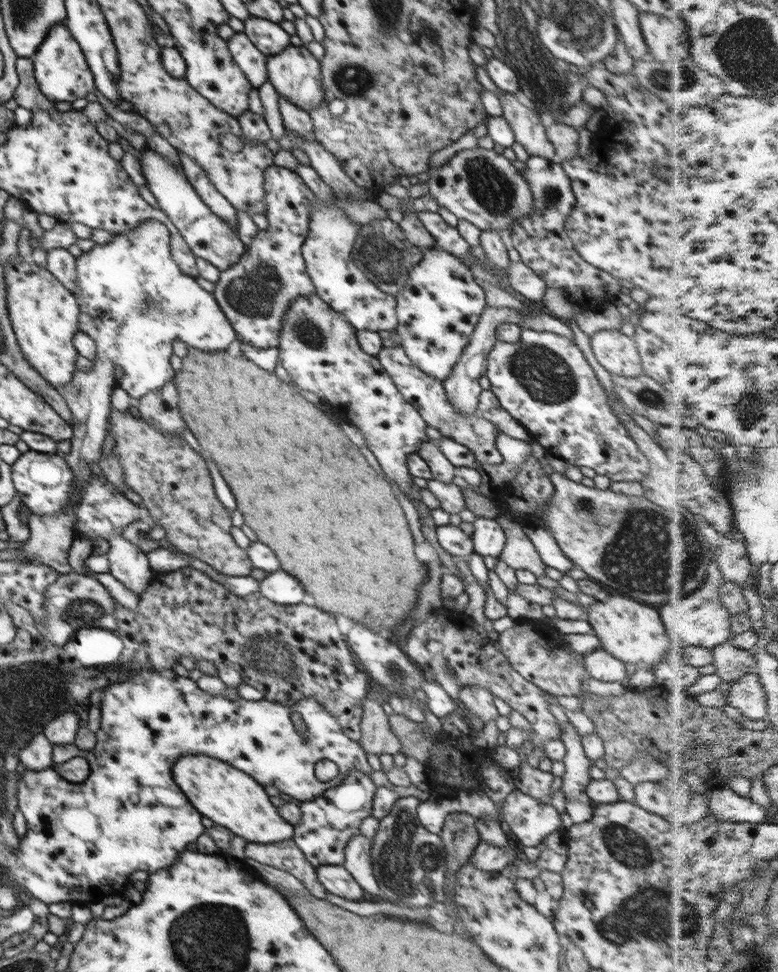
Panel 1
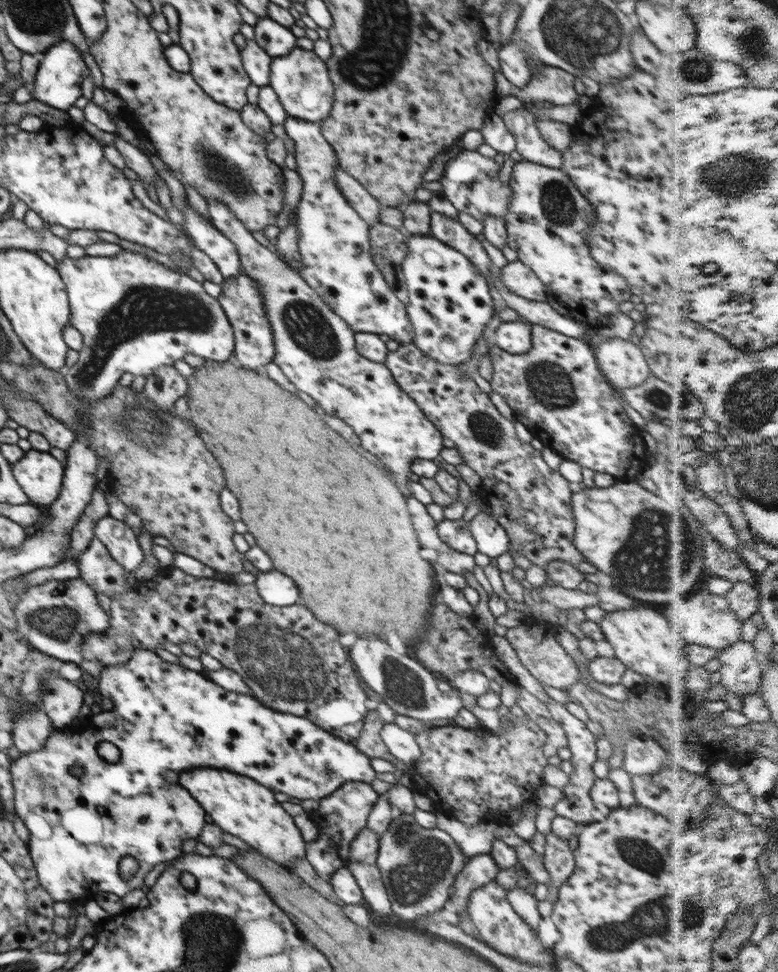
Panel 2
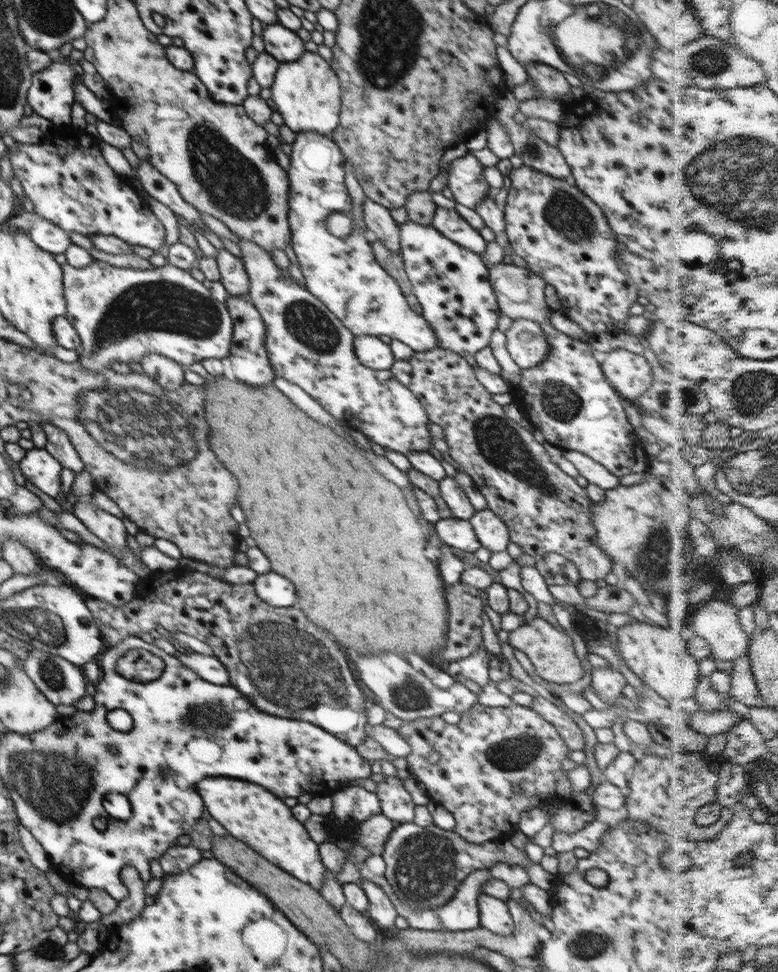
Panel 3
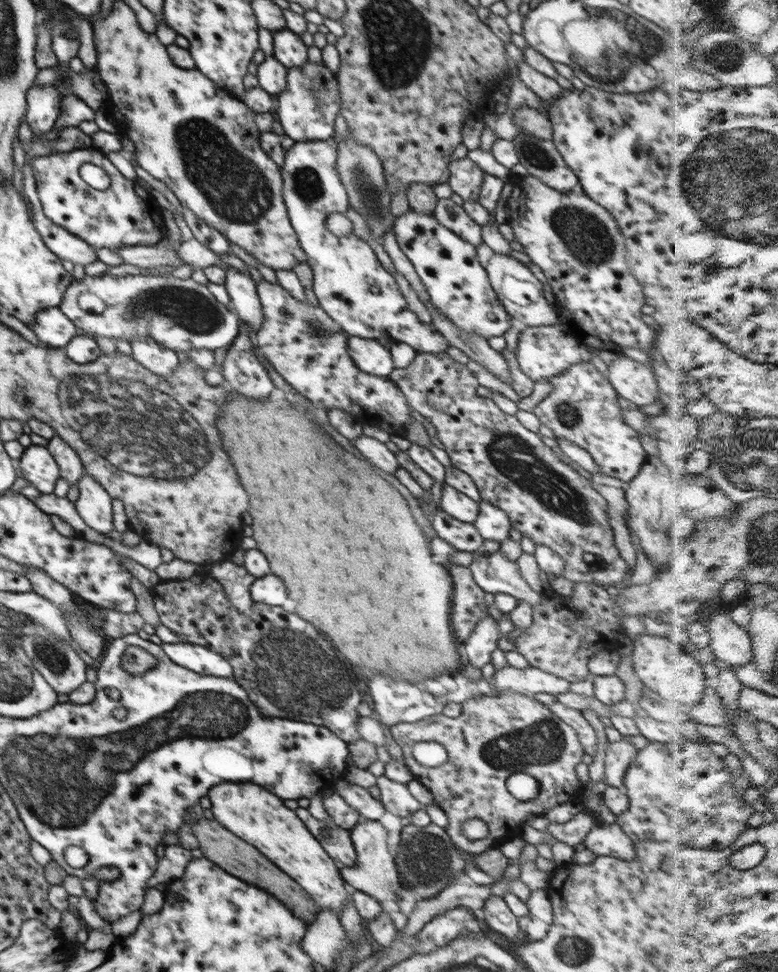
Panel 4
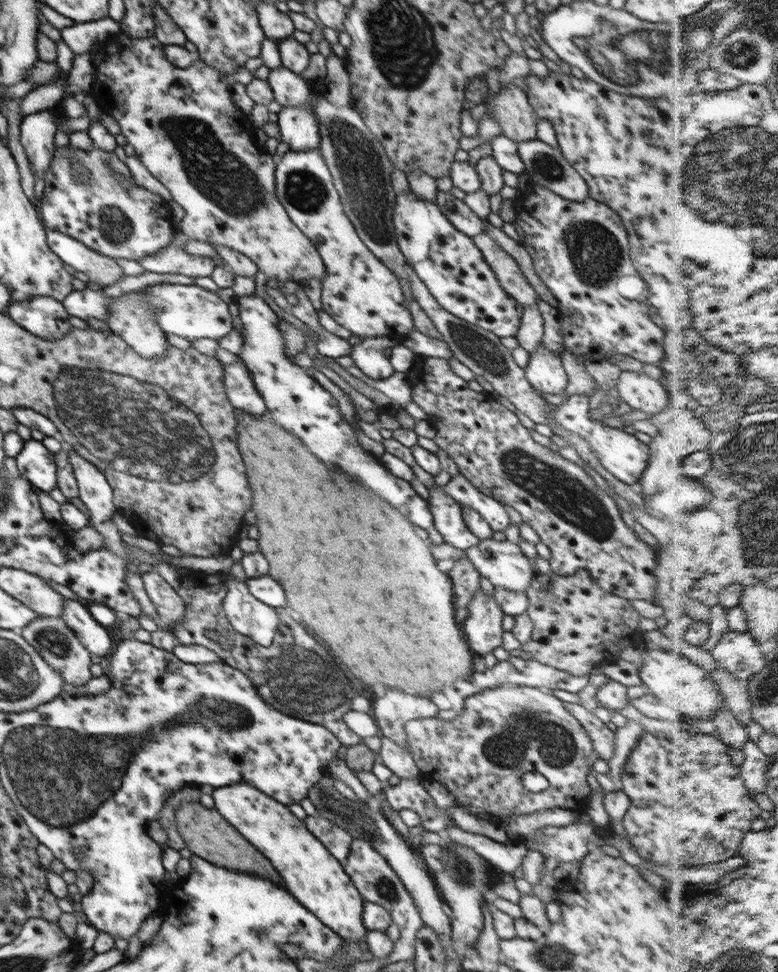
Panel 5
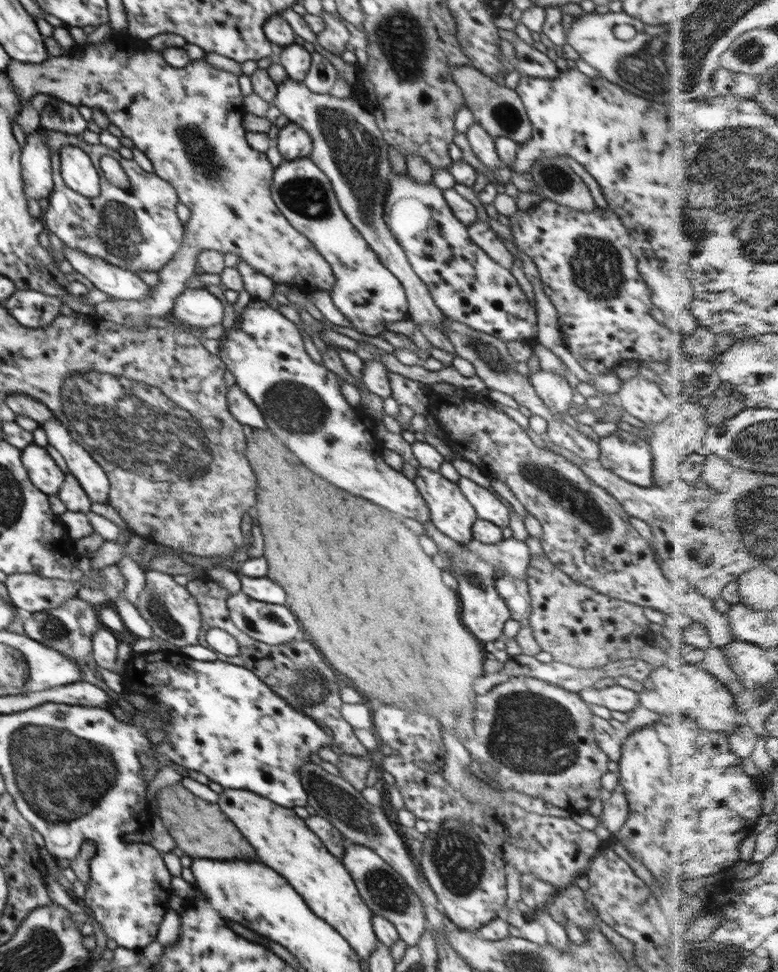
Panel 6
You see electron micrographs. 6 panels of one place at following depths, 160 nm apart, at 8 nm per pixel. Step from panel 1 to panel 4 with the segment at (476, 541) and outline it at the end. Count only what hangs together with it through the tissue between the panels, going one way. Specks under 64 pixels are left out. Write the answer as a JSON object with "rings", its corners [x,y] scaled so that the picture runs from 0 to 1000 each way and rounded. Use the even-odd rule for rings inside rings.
{"rings":[[[627,515],[616,516],[616,528],[608,538],[621,555],[644,558],[656,553],[657,535],[654,531],[639,521]]]}

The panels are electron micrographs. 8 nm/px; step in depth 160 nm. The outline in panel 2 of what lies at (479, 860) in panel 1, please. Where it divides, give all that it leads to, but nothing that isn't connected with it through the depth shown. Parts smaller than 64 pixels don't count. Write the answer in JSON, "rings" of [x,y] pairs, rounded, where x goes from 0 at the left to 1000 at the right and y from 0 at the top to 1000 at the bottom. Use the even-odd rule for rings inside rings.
{"rings":[[[618,874],[614,879],[604,881],[582,909],[585,918],[580,922],[580,926],[589,942],[600,940],[607,916],[636,906],[641,896],[641,891],[629,877]]]}

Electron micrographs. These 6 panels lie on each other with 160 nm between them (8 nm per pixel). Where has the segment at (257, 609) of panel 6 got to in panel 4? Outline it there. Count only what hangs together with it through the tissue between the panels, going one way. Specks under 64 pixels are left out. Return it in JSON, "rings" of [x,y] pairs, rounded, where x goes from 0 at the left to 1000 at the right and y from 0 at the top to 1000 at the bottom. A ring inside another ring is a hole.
{"rings":[[[294,575],[265,582],[265,587],[287,603],[298,624],[306,631],[311,633],[324,631],[325,618],[321,602],[328,598],[328,593],[324,593],[312,582],[302,581]]]}

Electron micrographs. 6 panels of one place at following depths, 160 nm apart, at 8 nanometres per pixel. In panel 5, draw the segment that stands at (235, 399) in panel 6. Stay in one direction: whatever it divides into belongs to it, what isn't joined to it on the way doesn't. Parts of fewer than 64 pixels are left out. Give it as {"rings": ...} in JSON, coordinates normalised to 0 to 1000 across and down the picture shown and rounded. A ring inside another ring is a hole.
{"rings":[[[306,367],[298,376],[288,377],[288,395],[290,408],[303,424],[317,424],[325,428],[342,426],[342,416],[334,407],[334,403],[326,397],[323,385],[316,376]]]}

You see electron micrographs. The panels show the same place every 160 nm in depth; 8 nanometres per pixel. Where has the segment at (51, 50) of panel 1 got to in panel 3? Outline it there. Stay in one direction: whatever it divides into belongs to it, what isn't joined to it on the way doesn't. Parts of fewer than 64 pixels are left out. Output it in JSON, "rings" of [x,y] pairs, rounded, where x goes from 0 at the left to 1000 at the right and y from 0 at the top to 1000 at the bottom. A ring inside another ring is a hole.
{"rings":[[[86,62],[82,64],[66,63],[64,68],[42,75],[42,83],[35,95],[35,106],[41,110],[42,117],[60,121],[69,129],[81,130],[84,132],[91,127],[91,113],[95,104],[95,83],[98,73],[93,71]]]}

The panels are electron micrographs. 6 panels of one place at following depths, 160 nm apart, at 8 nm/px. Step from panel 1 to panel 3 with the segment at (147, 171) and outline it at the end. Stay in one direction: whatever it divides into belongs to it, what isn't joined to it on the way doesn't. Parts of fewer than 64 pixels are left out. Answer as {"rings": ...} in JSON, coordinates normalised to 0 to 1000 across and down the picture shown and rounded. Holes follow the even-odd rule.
{"rings":[[[289,255],[279,257],[278,267],[288,296],[294,305],[317,302],[321,298],[321,287],[311,267],[303,265]]]}

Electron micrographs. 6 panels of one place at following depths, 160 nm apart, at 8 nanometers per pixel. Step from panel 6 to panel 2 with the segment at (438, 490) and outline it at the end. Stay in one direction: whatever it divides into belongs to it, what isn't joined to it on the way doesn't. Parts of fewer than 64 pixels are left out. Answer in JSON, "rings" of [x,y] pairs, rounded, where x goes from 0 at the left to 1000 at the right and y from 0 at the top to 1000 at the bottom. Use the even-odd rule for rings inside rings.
{"rings":[[[571,534],[560,540],[564,552],[589,569],[609,571],[614,568],[613,558],[603,544],[603,538],[596,534]]]}

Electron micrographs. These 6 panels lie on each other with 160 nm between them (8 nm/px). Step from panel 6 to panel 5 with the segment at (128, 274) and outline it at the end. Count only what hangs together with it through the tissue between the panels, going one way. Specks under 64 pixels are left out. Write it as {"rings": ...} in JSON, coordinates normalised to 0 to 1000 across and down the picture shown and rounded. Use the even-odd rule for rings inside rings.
{"rings":[[[63,235],[59,237],[60,250],[67,259],[99,280],[111,282],[116,289],[136,295],[161,285],[157,276],[147,266],[117,257],[86,241]]]}

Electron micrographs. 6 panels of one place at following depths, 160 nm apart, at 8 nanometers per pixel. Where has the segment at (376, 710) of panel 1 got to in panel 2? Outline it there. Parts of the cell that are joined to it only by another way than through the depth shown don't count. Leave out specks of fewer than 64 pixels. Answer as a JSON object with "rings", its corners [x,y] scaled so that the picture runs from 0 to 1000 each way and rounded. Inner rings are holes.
{"rings":[[[483,730],[472,731],[463,758],[456,762],[455,767],[476,780],[504,783],[506,779],[500,775],[499,769],[494,766],[488,758],[494,746],[495,744],[488,740]]]}

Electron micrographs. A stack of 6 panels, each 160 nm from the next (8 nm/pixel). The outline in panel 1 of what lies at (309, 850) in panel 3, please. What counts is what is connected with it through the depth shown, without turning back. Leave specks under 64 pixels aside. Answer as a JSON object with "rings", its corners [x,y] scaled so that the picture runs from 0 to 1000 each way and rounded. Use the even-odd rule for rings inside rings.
{"rings":[[[240,776],[233,778],[222,786],[222,801],[260,840],[275,844],[276,848],[293,852],[298,858],[315,862],[319,867],[347,868],[377,861],[379,850],[360,840],[356,830],[350,827],[347,820],[339,814],[339,809],[297,786],[263,776]]]}

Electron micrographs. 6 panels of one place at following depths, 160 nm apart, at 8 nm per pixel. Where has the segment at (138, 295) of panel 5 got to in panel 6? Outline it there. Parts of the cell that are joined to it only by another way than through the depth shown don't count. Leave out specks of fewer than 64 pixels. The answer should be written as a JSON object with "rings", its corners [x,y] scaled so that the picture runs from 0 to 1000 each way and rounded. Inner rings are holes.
{"rings":[[[150,32],[141,36],[139,42],[127,43],[125,46],[114,44],[98,47],[98,50],[93,51],[93,53],[86,57],[63,59],[59,64],[53,64],[51,66],[36,66],[35,64],[23,64],[15,61],[10,66],[8,74],[12,76],[15,86],[21,90],[23,99],[27,101],[27,113],[37,104],[37,101],[41,101],[44,97],[63,97],[66,100],[72,100],[73,102],[99,110],[114,109],[116,111],[127,111],[129,114],[136,118],[136,121],[140,121],[141,127],[152,131],[157,135],[157,138],[159,138],[158,140],[165,140],[165,142],[172,147],[172,150],[188,159],[193,167],[195,167],[195,171],[199,176],[198,179],[201,179],[201,181],[206,181],[208,185],[213,185],[213,187],[216,187],[216,189],[226,195],[230,208],[242,212],[246,218],[242,229],[237,230],[238,240],[235,250],[233,251],[231,256],[229,256],[229,260],[221,264],[221,269],[213,272],[203,280],[206,288],[198,294],[194,294],[194,302],[183,309],[154,309],[153,307],[149,307],[143,310],[126,312],[121,315],[121,323],[134,329],[144,329],[144,331],[148,331],[149,333],[161,333],[163,336],[170,336],[172,340],[183,340],[188,336],[195,336],[188,333],[185,325],[193,325],[193,327],[207,326],[216,328],[222,319],[225,307],[235,301],[235,299],[240,296],[239,291],[242,290],[242,287],[253,279],[253,264],[260,258],[265,257],[278,257],[278,259],[283,259],[285,262],[301,260],[307,263],[310,267],[314,267],[314,271],[329,277],[332,280],[335,280],[339,284],[348,286],[353,292],[378,294],[388,301],[396,302],[407,298],[419,298],[424,300],[428,297],[432,287],[424,272],[409,260],[409,258],[406,258],[405,253],[398,249],[398,247],[396,247],[387,239],[383,239],[383,237],[380,237],[370,228],[370,226],[368,226],[368,223],[360,218],[355,209],[351,208],[348,190],[351,187],[352,173],[344,166],[341,157],[325,154],[316,145],[317,135],[314,131],[311,131],[311,121],[317,117],[317,114],[312,109],[314,99],[311,98],[306,87],[307,78],[303,76],[270,67],[263,60],[251,63],[246,62],[234,70],[224,70],[222,68],[219,68],[211,60],[208,60],[206,52],[195,50],[190,47],[190,45],[184,44],[177,39],[170,38],[167,34]]]}

